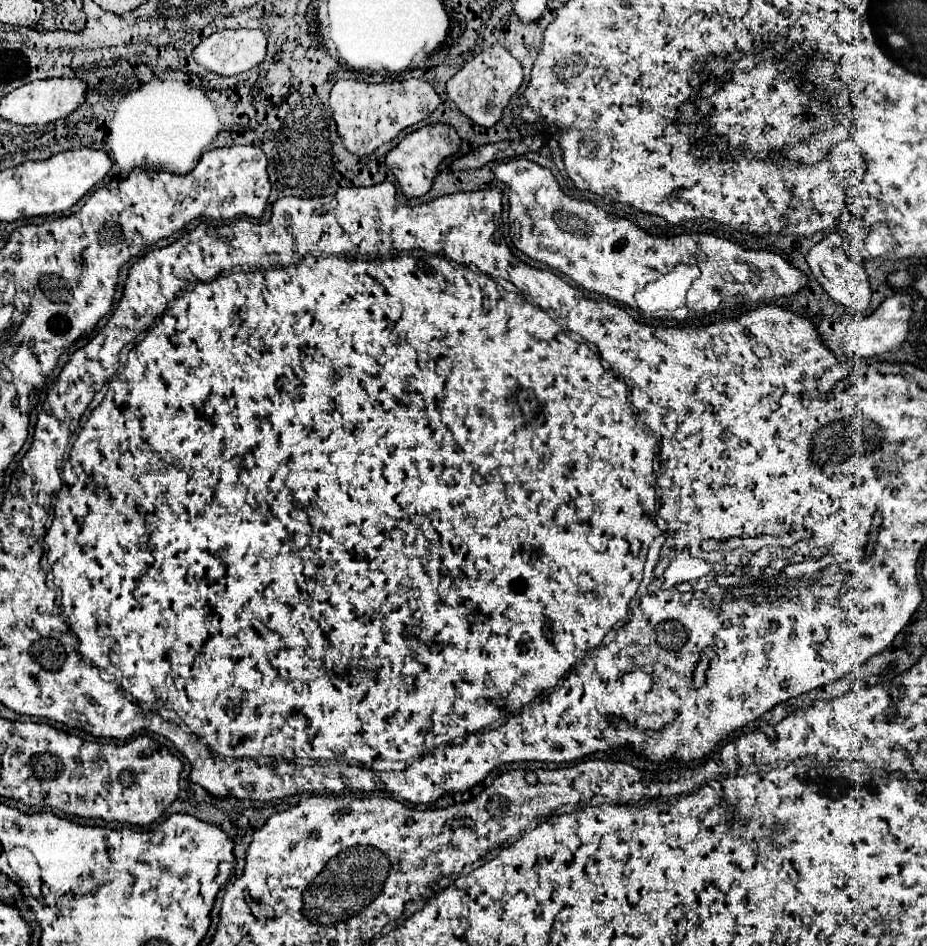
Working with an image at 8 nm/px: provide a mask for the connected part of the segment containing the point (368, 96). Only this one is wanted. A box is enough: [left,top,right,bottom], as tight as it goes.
[329,79,437,155]

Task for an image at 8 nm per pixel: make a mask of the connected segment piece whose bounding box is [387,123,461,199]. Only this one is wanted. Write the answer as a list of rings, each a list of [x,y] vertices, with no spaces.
[[[431,123],[431,125],[425,125],[413,133],[409,133],[397,147],[393,147],[387,155],[387,165],[391,165],[391,171],[399,179],[405,197],[411,199],[411,197],[425,195],[433,187],[433,179],[439,171],[441,161],[445,157],[451,157],[453,153],[457,153],[459,145],[461,145],[461,137],[457,135],[457,131],[451,125]]]

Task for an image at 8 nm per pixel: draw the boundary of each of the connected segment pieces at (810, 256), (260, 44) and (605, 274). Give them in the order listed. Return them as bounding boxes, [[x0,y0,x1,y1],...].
[[807,233,871,313],[193,29,267,75],[495,157,807,321]]

